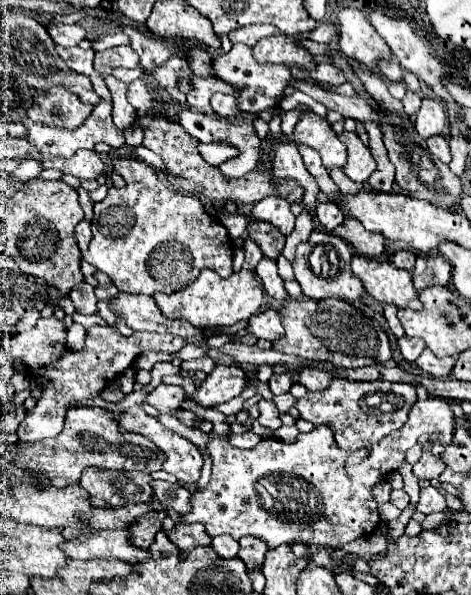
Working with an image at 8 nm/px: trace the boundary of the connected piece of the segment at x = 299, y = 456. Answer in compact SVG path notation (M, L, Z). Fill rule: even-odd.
M431 397L429 401L417 401L409 413L409 421L383 437L379 443L369 449L359 449L355 453L347 453L337 447L333 439L333 431L329 425L319 425L309 433L299 433L295 443L283 443L279 439L263 439L255 449L237 449L229 441L221 441L215 433L209 433L209 453L213 459L213 475L205 489L195 491L191 495L193 509L183 515L185 523L203 523L205 531L211 537L231 535L233 539L241 539L245 535L253 535L263 539L271 549L283 544L292 544L300 540L307 545L331 545L338 547L347 545L359 537L371 535L381 519L377 513L377 501L373 497L373 487L381 483L389 473L405 463L405 451L417 443L417 439L425 433L439 431L440 442L449 445L455 429L455 415L451 405L445 399Z

